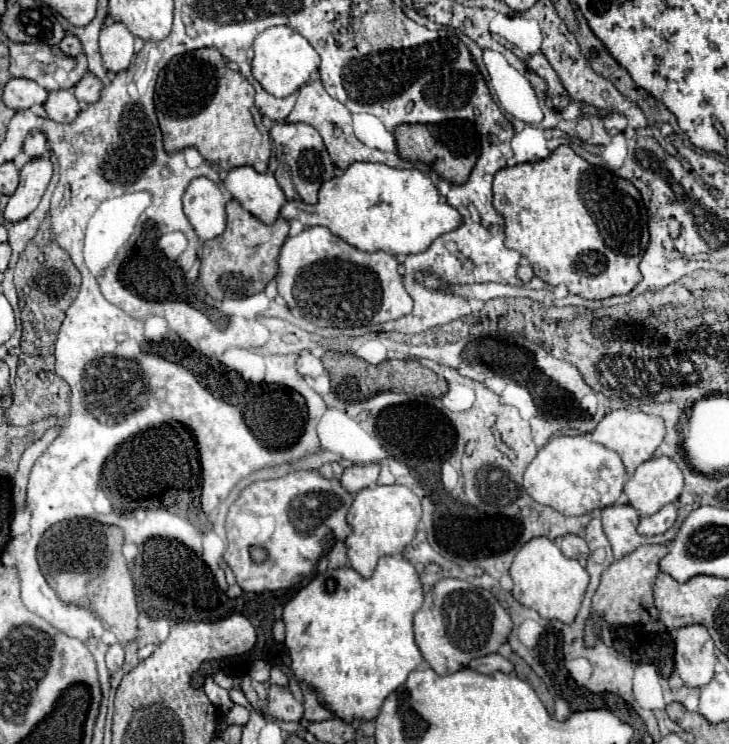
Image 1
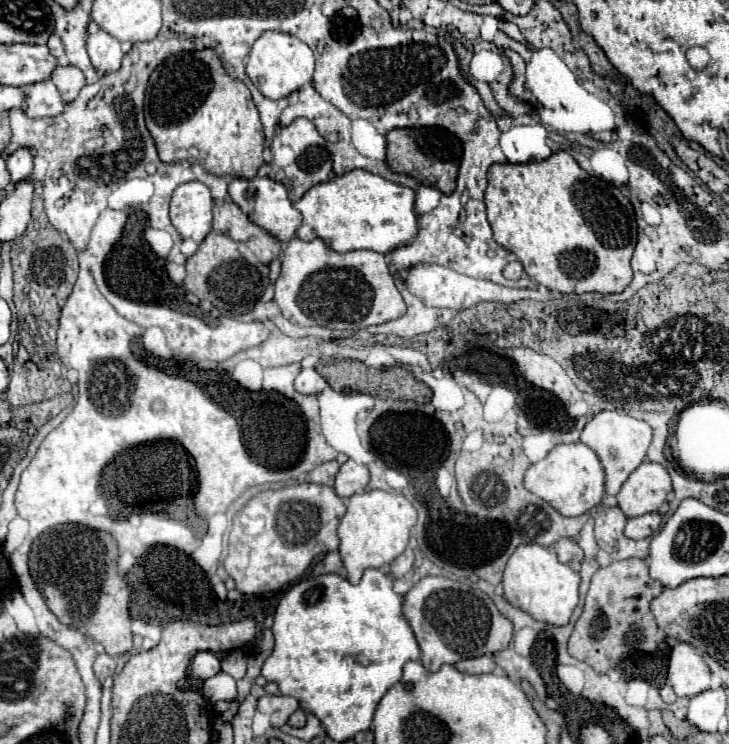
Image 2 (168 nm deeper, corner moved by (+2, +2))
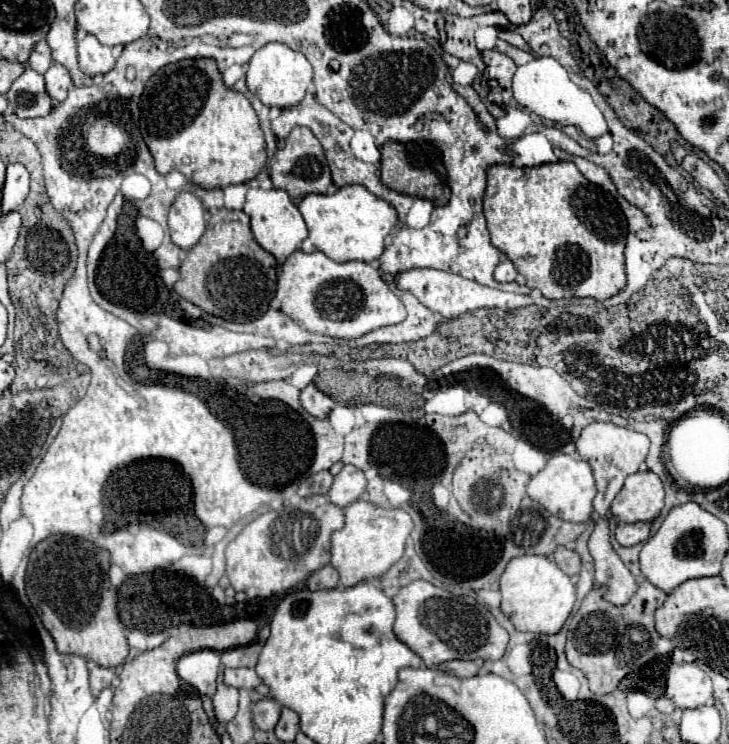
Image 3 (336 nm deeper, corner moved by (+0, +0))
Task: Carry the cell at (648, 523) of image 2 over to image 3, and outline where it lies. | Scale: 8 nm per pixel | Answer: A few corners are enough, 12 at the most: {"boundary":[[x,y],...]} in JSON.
{"boundary":[[619,523],[615,539],[637,545],[649,539],[651,523]]}

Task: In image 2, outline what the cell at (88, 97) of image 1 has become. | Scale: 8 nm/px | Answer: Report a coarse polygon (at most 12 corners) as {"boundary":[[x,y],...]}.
{"boundary":[[57,65],[51,81],[65,103],[85,85],[77,67]]}

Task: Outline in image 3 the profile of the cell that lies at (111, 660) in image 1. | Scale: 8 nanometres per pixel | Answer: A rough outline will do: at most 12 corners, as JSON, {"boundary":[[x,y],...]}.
{"boundary":[[91,669],[91,691],[97,695],[111,687],[113,669]]}

